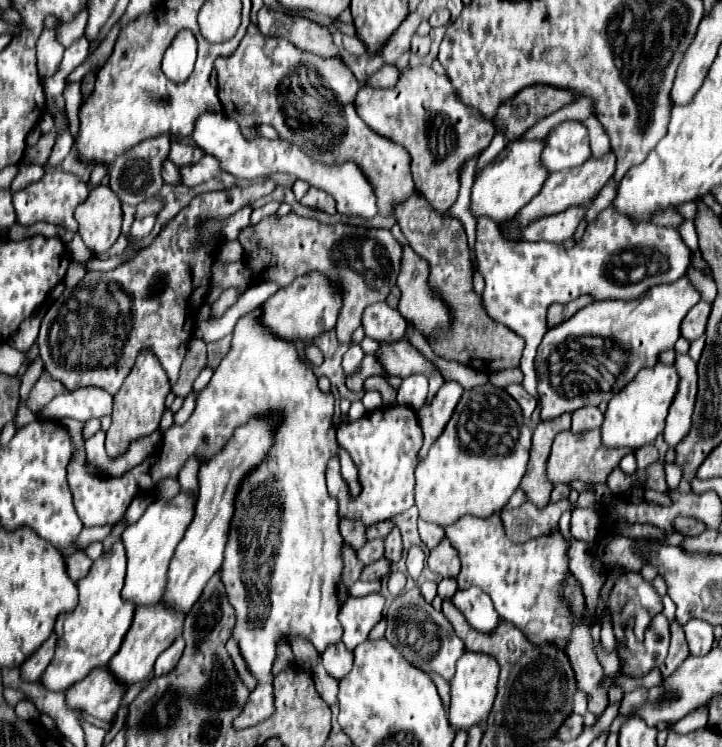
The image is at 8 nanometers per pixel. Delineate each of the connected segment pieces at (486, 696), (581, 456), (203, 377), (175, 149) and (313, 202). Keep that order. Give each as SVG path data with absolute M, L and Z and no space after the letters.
M465 652L461 660L457 660L457 672L453 680L449 682L451 686L451 702L449 702L449 724L455 730L469 730L475 724L481 724L487 720L493 700L497 694L497 680L499 680L499 664L495 658L487 654L475 654L475 652Z
M601 430L573 434L573 432L561 432L557 440L553 442L551 456L547 460L547 476L553 484L567 484L573 480L581 480L585 484L603 484L609 476L609 472L619 466L621 458L625 454L631 454L635 450L631 448L605 448L601 444Z
M205 367L205 369L200 372L199 376L195 379L195 382L193 383L193 392L198 393L203 390L205 386L207 386L207 384L209 383L212 375L213 370L209 367Z
M171 144L171 150L169 150L169 160L173 160L173 164L177 164L179 168L181 166L187 166L187 164L195 164L197 160L203 158L205 152L201 152L201 148L197 146L187 146L187 144Z
M309 188L309 192L301 198L301 204L309 208L317 208L327 214L335 214L335 200L327 192L317 190L317 188Z

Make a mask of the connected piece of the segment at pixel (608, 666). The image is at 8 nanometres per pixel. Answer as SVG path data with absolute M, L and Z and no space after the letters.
M597 646L597 656L599 656L599 662L601 662L601 666L603 666L603 670L605 670L607 676L617 676L617 674L621 674L621 670L619 670L619 660L621 660L621 658L619 658L615 652L603 654L601 646Z

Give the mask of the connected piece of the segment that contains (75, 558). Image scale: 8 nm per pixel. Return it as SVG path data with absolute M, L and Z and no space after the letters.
M75 552L73 556L67 556L67 558L65 558L65 566L67 566L69 578L71 578L73 582L81 580L81 576L85 576L85 574L89 572L91 564L93 564L93 562L91 562L83 552Z

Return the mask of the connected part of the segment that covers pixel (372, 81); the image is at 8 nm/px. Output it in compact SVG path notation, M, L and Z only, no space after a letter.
M385 64L381 70L377 70L375 74L369 76L367 84L373 86L373 88L383 88L383 86L393 86L397 84L397 76L399 76L399 70L391 64Z

